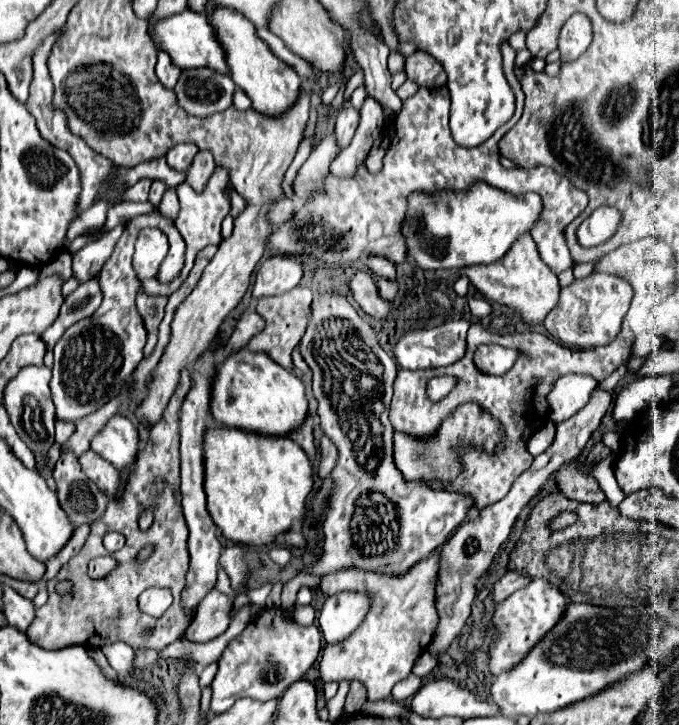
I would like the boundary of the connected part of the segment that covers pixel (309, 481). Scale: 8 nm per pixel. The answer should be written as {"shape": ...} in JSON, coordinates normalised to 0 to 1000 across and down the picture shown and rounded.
{"shape":[[[314,590],[302,601],[302,681],[305,703],[328,739],[358,753],[402,753],[408,739],[429,731],[434,717],[449,717],[452,687],[461,676],[461,643],[429,604],[390,604],[346,590]]]}

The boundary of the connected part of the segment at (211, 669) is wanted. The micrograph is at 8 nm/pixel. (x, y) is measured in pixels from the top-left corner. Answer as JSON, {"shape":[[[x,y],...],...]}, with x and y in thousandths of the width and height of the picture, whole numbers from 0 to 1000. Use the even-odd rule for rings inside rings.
{"shape":[[[320,913],[305,916],[305,919],[302,919],[302,921],[293,928],[295,946],[308,946],[311,938],[314,938],[314,932],[317,932],[317,927],[320,927]]]}

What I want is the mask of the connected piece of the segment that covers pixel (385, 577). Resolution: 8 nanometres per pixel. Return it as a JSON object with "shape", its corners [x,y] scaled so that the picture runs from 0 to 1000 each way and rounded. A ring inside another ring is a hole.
{"shape":[[[638,761],[635,767],[602,783],[602,789],[585,794],[532,783],[502,783],[496,789],[473,794],[470,811],[476,819],[490,819],[499,814],[529,814],[546,817],[549,822],[549,836],[532,863],[520,872],[520,877],[511,877],[502,888],[479,891],[470,916],[476,941],[502,941],[508,935],[520,935],[538,943],[541,964],[546,968],[576,960],[582,941],[605,930],[611,910],[620,905],[620,899],[626,899],[647,861],[647,847],[641,839],[641,800],[647,789],[647,772],[649,764]]]}

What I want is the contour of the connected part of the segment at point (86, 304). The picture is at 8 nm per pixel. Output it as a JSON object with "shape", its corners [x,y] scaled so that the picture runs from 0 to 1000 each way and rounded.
{"shape":[[[134,383],[131,389],[122,389],[110,403],[105,403],[96,411],[96,417],[90,422],[90,430],[81,439],[81,444],[60,463],[66,469],[66,474],[69,474],[69,480],[78,480],[81,472],[90,466],[90,461],[102,450],[108,450],[110,444],[116,444],[122,439],[137,436],[137,430],[149,419],[149,414],[152,414],[152,406],[149,406],[143,383]]]}

